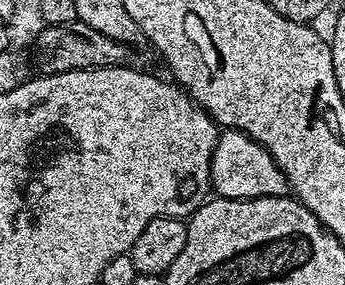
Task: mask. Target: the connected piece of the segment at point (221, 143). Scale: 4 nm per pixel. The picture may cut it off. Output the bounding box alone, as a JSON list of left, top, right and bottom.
[209,128,290,201]

